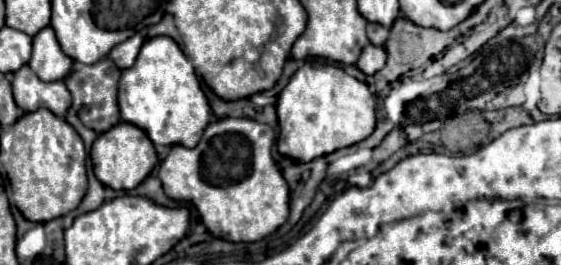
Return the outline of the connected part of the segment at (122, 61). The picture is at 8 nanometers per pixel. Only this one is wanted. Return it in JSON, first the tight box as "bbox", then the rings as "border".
{"bbox":[110,34,144,70],"border":[[[134,34],[132,38],[120,42],[120,46],[114,46],[112,52],[110,52],[110,58],[116,62],[116,66],[120,66],[120,70],[124,68],[130,68],[140,52],[140,46],[142,46],[144,38],[142,34]]]}

